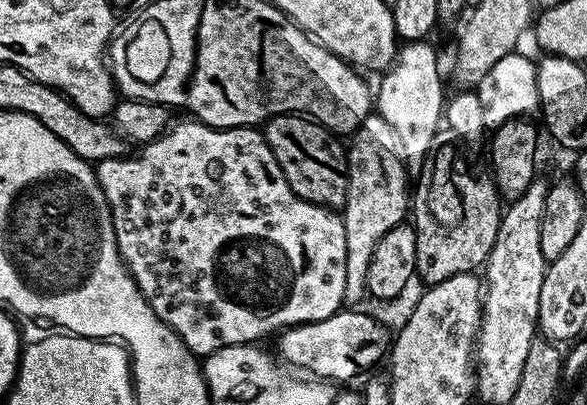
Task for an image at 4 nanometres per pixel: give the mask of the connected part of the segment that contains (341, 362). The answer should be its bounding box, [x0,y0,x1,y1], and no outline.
[276,308,391,383]

